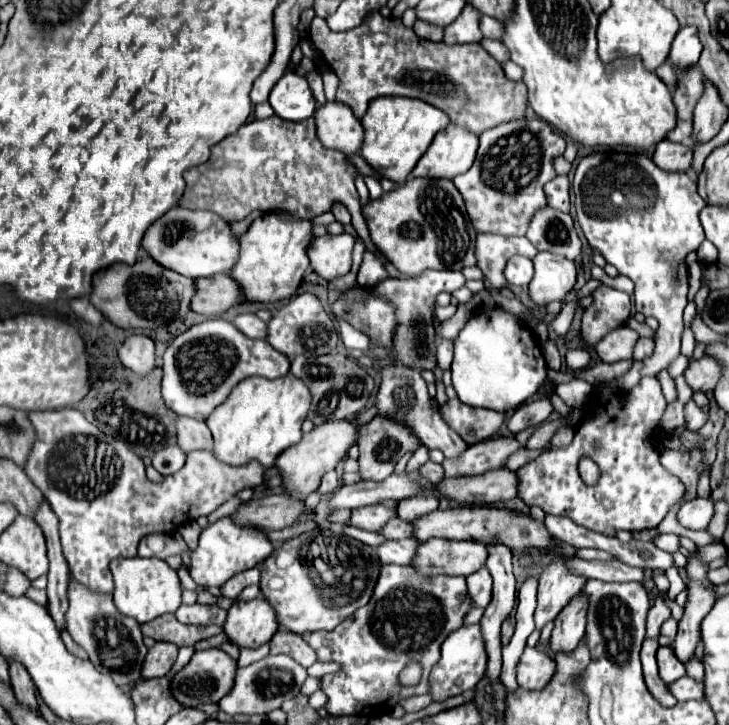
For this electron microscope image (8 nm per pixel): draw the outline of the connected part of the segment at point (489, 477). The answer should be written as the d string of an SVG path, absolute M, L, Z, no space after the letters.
M499 468L493 472L485 472L479 476L463 476L463 478L445 478L437 490L441 496L453 498L459 504L503 504L511 498L517 498L519 478L517 472Z

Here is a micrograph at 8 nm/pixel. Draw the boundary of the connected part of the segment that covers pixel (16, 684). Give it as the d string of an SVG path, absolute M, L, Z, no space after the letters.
M9 662L9 674L11 674L11 686L15 690L15 696L21 704L27 704L31 708L37 708L35 700L35 684L29 676L29 672L19 662Z

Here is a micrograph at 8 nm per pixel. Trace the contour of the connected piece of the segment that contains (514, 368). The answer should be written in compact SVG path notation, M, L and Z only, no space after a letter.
M491 308L489 312L469 320L467 326L455 338L455 356L451 364L451 374L453 374L453 388L463 404L481 406L497 412L509 412L527 402L539 390L539 386L547 378L547 364L533 332L521 326L513 312L503 308Z

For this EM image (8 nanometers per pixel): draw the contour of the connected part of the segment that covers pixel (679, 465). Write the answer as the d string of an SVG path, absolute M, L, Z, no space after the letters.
M663 450L661 452L661 464L675 476L679 476L679 480L683 480L683 484L687 486L687 500L695 498L695 486L697 486L697 472L689 466L689 454L681 454L681 452L671 452L671 450Z

